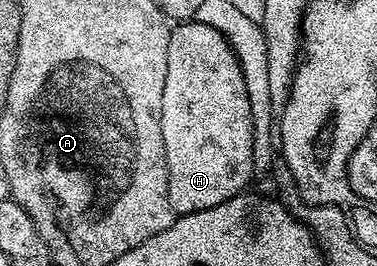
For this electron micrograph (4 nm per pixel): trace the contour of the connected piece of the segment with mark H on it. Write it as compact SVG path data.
M183 20L171 31L169 56L165 72L165 92L161 100L161 128L167 157L169 204L176 215L201 212L213 208L233 196L244 193L257 166L257 152L253 148L253 120L249 116L249 96L241 76L241 64L233 48L209 24Z

